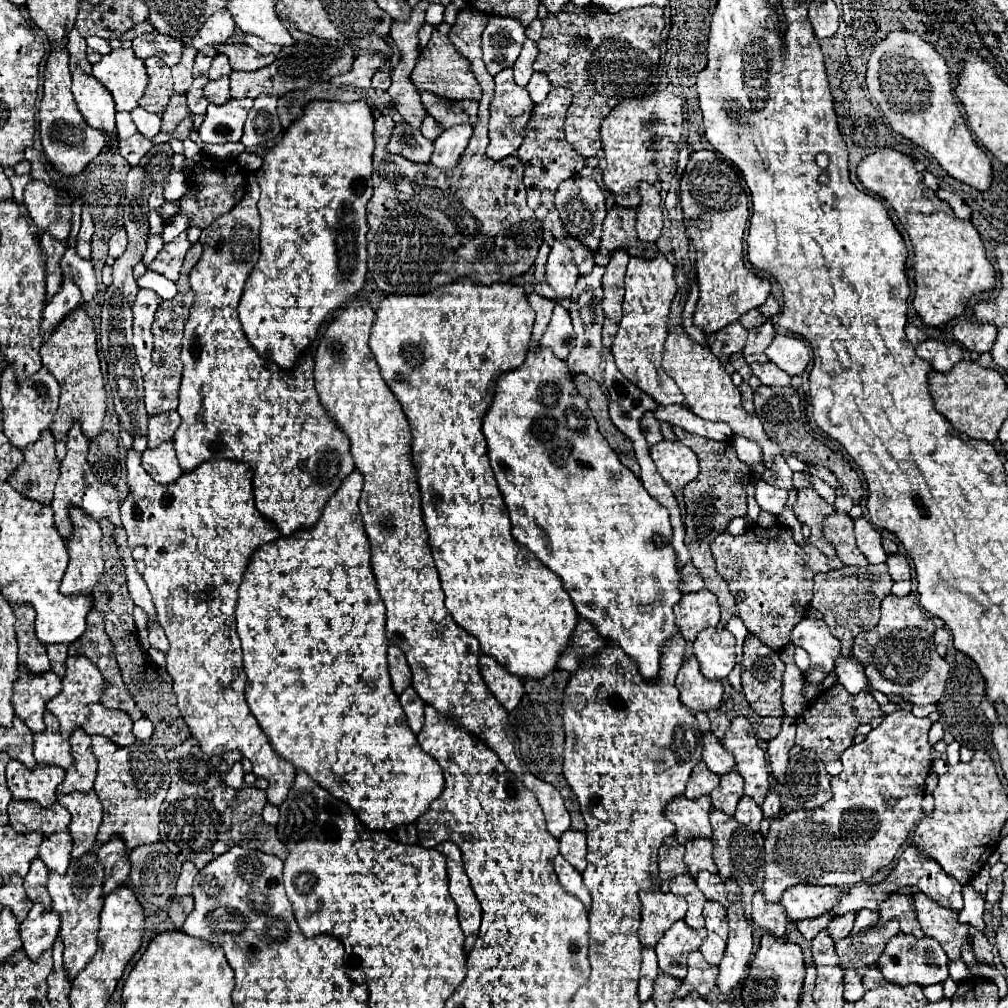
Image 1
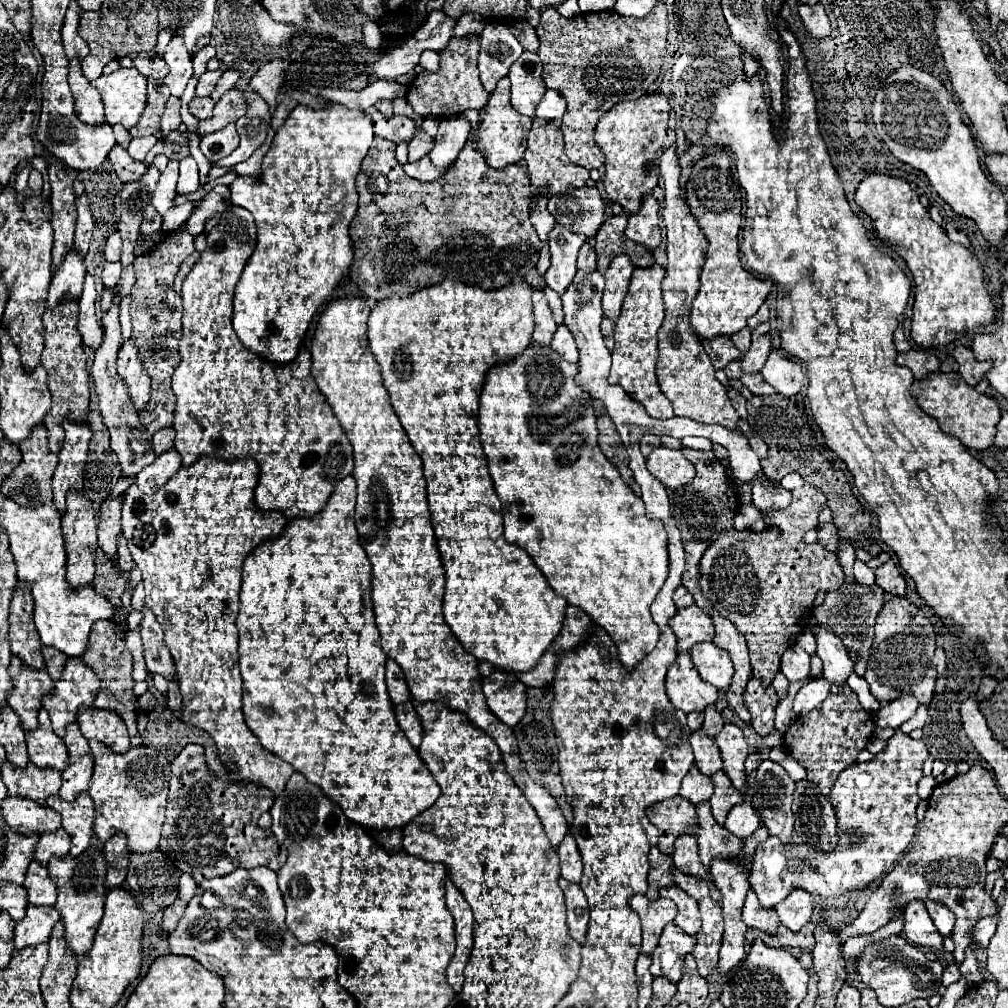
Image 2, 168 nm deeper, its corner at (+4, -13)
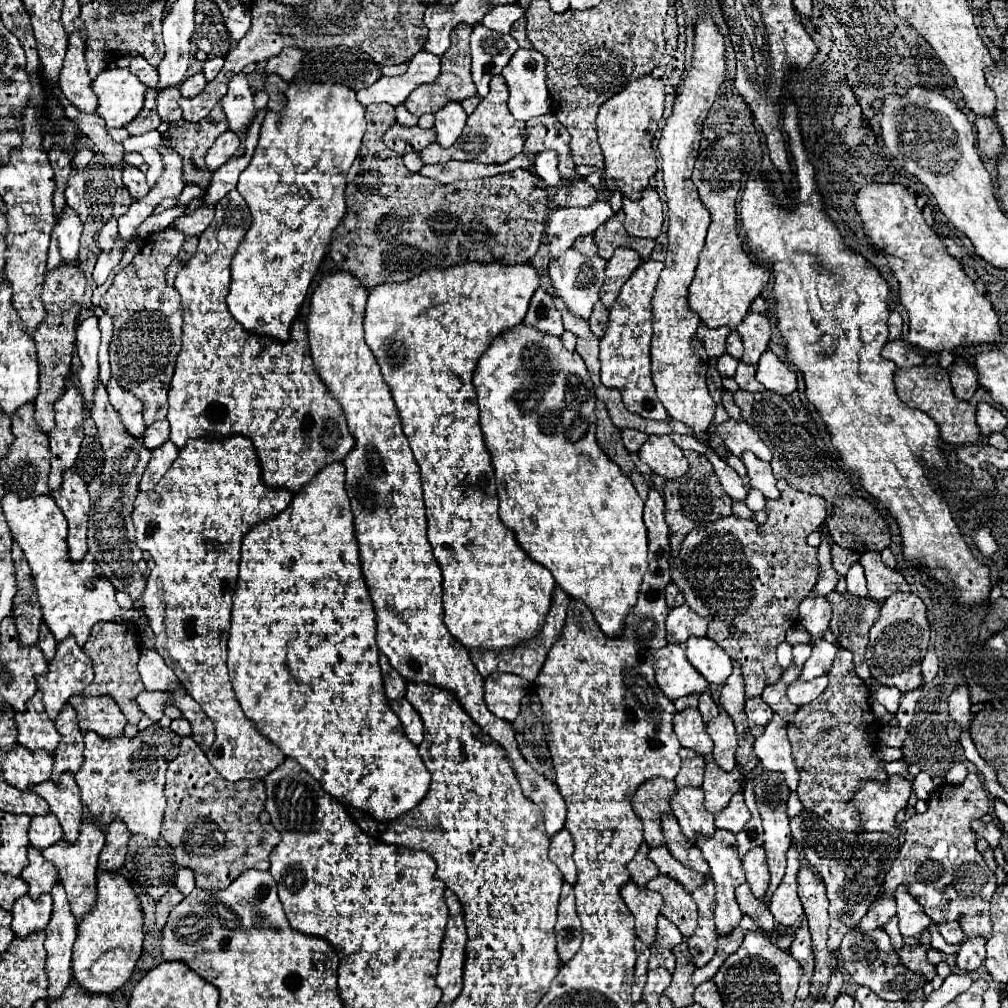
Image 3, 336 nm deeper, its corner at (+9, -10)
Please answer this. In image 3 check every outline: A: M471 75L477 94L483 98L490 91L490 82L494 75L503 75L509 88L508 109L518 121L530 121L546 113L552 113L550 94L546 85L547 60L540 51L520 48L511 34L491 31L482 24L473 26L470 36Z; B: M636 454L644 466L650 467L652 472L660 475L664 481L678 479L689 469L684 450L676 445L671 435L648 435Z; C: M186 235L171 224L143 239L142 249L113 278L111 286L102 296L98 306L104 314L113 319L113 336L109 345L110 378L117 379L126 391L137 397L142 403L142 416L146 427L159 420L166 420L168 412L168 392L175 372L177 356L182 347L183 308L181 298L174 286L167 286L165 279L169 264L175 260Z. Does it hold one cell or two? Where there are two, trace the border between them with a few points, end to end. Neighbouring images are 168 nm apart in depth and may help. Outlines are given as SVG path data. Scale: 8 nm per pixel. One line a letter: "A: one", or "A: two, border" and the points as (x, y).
A: two, border (520, 48), (510, 57), (501, 73)
B: one
C: one

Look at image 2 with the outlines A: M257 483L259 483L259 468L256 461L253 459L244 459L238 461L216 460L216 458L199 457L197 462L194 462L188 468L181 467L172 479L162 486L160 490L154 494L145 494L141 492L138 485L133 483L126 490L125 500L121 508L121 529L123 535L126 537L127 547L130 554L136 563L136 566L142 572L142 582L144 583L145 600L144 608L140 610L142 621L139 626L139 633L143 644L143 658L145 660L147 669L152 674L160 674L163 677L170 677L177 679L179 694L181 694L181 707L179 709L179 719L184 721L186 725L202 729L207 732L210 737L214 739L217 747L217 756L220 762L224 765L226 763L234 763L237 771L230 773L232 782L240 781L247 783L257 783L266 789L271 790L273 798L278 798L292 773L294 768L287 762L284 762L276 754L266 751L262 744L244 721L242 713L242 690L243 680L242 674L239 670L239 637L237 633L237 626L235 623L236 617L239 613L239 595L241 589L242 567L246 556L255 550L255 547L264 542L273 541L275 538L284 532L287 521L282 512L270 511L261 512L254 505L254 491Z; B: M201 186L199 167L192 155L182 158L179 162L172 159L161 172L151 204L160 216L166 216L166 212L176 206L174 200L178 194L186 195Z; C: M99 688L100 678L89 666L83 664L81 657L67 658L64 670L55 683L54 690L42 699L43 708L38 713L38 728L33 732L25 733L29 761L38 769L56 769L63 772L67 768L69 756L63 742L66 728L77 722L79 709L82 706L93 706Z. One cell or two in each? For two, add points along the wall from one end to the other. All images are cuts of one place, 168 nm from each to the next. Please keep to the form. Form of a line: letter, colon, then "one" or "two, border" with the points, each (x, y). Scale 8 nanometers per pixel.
A: two, border (146, 603), (162, 629), (163, 642), (172, 659), (177, 678)
B: two, border (179, 162), (176, 182), (178, 193)
C: two, border (43, 706), (49, 717), (51, 729), (62, 739)

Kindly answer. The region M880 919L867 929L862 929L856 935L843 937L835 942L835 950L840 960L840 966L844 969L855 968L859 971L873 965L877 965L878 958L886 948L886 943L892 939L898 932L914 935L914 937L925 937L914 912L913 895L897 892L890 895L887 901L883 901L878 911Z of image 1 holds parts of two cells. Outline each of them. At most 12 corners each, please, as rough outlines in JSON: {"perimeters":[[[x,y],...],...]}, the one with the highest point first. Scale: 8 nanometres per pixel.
{"perimeters":[[[897,892],[883,901],[875,926],[899,921],[901,933],[925,937],[913,895]],[[899,921],[870,926],[835,942],[844,969],[877,965]]]}

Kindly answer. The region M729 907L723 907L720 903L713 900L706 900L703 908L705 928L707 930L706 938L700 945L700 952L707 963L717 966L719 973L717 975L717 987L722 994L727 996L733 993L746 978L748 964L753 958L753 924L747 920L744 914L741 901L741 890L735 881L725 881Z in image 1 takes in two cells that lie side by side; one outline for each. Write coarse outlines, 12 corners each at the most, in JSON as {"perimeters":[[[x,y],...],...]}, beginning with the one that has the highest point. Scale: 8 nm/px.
{"perimeters":[[[725,881],[729,933],[717,987],[727,996],[746,978],[753,924],[741,890]],[[706,900],[707,935],[699,950],[707,963],[722,961],[729,933],[727,908]]]}

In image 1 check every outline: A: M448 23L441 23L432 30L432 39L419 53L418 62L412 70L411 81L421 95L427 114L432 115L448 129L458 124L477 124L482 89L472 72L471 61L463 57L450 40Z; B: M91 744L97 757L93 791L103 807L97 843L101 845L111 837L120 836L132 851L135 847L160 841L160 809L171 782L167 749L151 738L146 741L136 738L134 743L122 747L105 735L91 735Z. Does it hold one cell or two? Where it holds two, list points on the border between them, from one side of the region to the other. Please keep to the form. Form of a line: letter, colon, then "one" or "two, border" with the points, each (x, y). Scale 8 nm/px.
A: two, border (420, 92), (431, 91), (448, 100), (471, 99), (478, 102)
B: one

